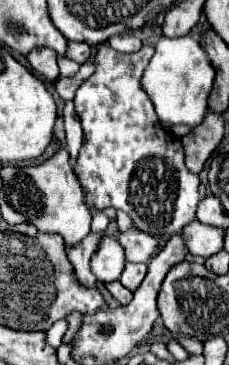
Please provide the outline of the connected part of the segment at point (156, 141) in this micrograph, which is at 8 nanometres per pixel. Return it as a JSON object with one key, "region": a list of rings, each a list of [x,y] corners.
{"region":[[[101,44],[95,54],[95,72],[89,76],[75,94],[75,112],[81,118],[85,142],[75,162],[75,174],[83,186],[86,204],[92,210],[92,232],[104,234],[110,219],[103,213],[107,206],[123,210],[135,222],[135,228],[149,232],[157,238],[181,232],[183,226],[195,220],[195,210],[199,204],[199,176],[191,174],[183,166],[183,146],[179,138],[169,134],[161,124],[141,88],[141,76],[147,62],[153,56],[153,46],[143,46],[139,52],[121,54],[111,50],[111,46]]]}

